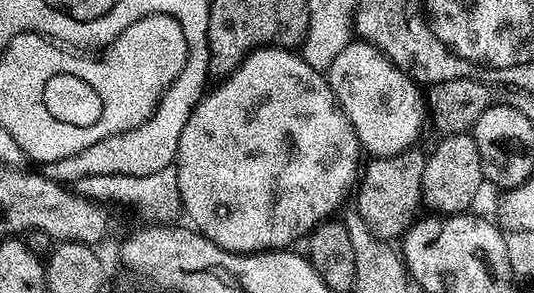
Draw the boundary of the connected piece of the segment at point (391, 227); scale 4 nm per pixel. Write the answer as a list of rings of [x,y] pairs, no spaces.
[[[410,147],[390,157],[372,158],[360,174],[355,189],[355,211],[379,239],[396,242],[396,237],[397,240],[404,238],[409,228],[415,224],[416,217],[413,216],[421,205],[421,179],[426,158],[426,154],[419,150],[420,148]]]

